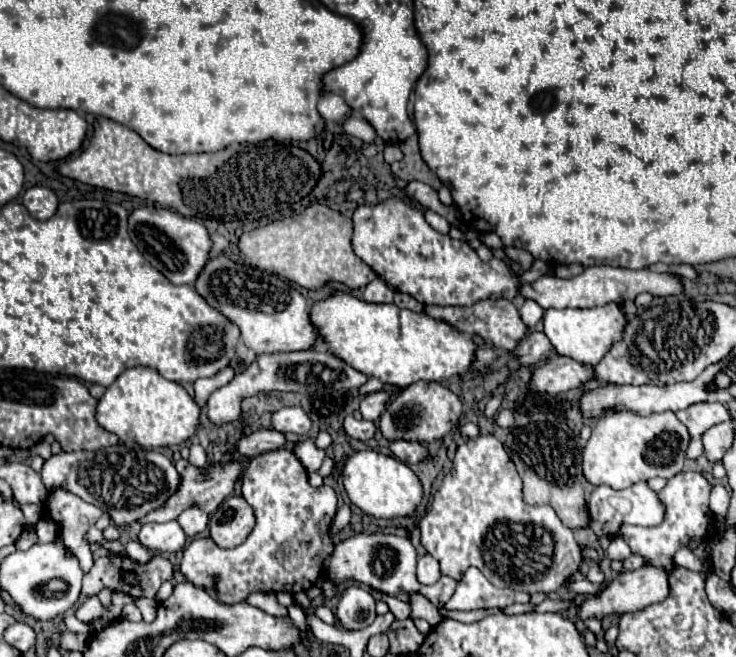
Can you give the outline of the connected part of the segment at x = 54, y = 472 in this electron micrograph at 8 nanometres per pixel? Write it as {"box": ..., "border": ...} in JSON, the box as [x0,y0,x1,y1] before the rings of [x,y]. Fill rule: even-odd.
{"box":[40,444,178,526],"border":[[[116,444],[94,452],[78,450],[52,454],[44,462],[40,476],[46,490],[64,488],[108,512],[120,526],[132,524],[142,518],[142,514],[162,506],[162,502],[166,502],[166,498],[178,488],[178,472],[164,454],[126,444]]]}

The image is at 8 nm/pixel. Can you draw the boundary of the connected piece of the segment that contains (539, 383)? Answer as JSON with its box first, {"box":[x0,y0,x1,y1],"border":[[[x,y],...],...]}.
{"box":[528,356,594,394],"border":[[[554,356],[532,370],[528,392],[538,392],[538,394],[568,392],[572,388],[582,386],[582,382],[592,380],[594,374],[590,374],[590,370],[592,366],[574,362],[568,356]]]}

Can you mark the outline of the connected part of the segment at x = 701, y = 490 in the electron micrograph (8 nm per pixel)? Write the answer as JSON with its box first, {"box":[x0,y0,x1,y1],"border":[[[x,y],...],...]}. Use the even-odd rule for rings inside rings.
{"box":[620,472,714,570],"border":[[[682,472],[666,482],[666,486],[658,492],[658,500],[664,508],[664,520],[658,526],[620,526],[620,536],[630,546],[630,550],[646,560],[646,566],[656,566],[662,570],[672,570],[674,566],[674,554],[678,548],[690,548],[694,550],[700,544],[706,544],[710,540],[710,530],[714,524],[714,516],[708,508],[708,494],[710,494],[710,482],[700,472]]]}

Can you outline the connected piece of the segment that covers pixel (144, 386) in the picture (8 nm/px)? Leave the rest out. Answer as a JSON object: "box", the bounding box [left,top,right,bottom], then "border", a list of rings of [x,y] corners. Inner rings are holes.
{"box":[96,366,200,448],"border":[[[136,366],[124,370],[106,388],[98,404],[96,420],[120,440],[132,440],[142,448],[166,448],[184,444],[198,432],[200,406],[178,382],[170,382],[146,366]]]}

